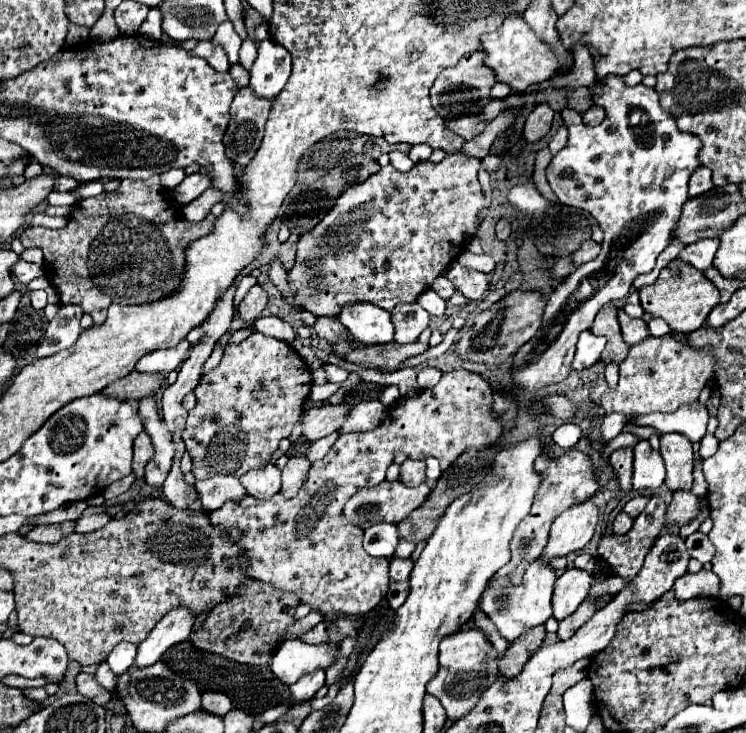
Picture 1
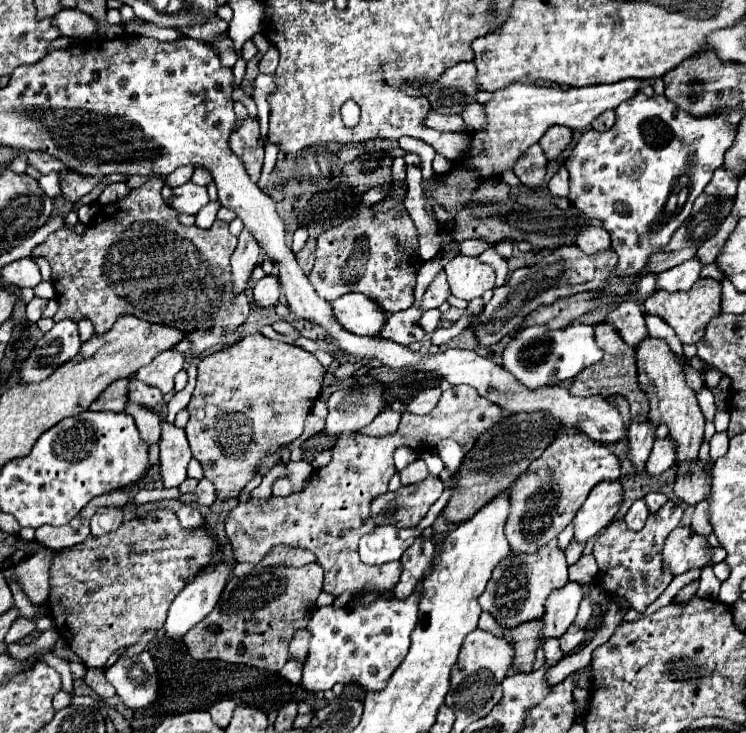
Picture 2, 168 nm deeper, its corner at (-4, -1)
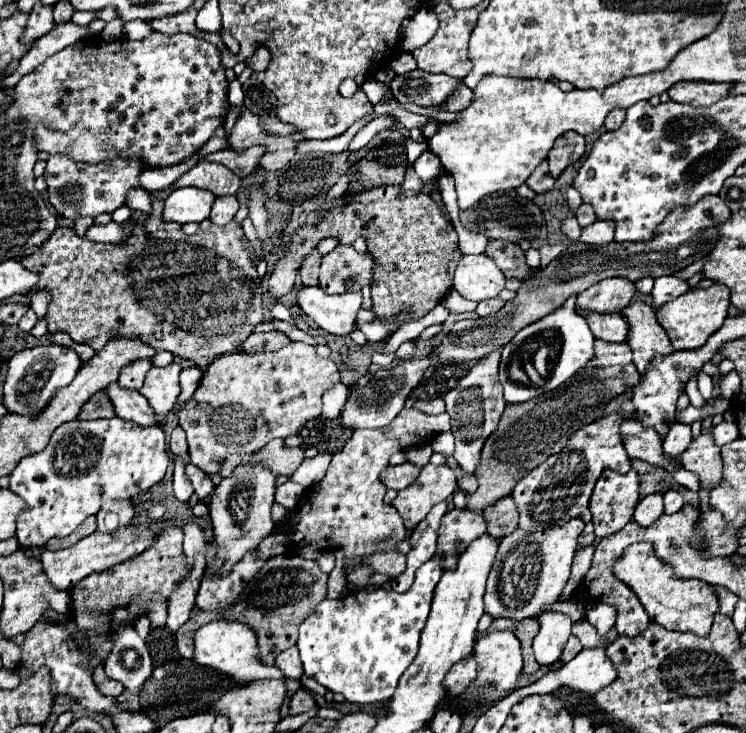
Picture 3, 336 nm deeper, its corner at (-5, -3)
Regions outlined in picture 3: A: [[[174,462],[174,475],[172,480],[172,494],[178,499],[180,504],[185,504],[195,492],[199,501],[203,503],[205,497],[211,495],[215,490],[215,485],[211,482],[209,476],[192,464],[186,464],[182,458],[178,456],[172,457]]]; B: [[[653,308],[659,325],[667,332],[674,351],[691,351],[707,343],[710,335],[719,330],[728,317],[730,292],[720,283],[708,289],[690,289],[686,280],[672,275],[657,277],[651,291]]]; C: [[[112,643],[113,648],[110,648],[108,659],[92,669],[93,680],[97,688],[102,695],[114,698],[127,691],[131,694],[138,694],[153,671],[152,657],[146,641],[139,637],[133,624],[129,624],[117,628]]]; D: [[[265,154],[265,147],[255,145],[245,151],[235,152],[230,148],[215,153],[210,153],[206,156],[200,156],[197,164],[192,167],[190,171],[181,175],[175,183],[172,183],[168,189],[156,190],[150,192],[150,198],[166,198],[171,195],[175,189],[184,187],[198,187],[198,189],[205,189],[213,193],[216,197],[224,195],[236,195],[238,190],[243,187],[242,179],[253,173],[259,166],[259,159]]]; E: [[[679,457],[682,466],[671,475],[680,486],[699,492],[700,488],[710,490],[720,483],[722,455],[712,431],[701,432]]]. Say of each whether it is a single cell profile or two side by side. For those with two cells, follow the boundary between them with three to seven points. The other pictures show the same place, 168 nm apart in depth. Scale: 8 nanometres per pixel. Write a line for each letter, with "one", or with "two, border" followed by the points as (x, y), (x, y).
A: two, border (186, 464), (184, 467), (185, 475), (194, 491)
B: two, border (690, 290), (672, 300), (655, 310)
C: two, border (103, 664), (104, 672), (110, 678), (120, 682), (127, 690)
D: two, border (203, 158), (230, 168), (241, 179)
E: two, border (681, 466), (687, 470), (692, 470), (698, 476), (701, 487)

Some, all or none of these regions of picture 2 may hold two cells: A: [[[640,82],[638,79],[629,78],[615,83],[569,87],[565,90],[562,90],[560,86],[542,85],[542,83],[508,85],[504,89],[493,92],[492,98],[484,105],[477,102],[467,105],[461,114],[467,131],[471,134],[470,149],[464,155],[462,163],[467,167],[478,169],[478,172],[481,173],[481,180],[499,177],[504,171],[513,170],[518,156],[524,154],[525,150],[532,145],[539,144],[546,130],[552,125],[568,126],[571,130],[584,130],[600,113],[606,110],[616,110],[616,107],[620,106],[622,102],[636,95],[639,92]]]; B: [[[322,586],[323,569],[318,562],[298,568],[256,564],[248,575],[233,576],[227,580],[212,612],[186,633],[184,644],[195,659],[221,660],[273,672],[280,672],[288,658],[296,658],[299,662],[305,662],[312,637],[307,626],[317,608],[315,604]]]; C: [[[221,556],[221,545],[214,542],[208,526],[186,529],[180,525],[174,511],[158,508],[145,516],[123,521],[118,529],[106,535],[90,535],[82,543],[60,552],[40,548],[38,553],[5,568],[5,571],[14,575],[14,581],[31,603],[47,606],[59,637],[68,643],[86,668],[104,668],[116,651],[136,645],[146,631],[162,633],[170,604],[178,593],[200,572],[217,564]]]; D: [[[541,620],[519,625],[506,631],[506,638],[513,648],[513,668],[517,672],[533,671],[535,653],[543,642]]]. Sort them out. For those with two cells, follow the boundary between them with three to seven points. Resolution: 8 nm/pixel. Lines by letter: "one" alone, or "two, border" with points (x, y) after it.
A: two, border (484, 105), (485, 126), (482, 130), (470, 133)
B: two, border (306, 628), (300, 628), (291, 638), (287, 650), (289, 657)
C: two, border (55, 552), (48, 565), (48, 592), (44, 598), (45, 603)
D: one

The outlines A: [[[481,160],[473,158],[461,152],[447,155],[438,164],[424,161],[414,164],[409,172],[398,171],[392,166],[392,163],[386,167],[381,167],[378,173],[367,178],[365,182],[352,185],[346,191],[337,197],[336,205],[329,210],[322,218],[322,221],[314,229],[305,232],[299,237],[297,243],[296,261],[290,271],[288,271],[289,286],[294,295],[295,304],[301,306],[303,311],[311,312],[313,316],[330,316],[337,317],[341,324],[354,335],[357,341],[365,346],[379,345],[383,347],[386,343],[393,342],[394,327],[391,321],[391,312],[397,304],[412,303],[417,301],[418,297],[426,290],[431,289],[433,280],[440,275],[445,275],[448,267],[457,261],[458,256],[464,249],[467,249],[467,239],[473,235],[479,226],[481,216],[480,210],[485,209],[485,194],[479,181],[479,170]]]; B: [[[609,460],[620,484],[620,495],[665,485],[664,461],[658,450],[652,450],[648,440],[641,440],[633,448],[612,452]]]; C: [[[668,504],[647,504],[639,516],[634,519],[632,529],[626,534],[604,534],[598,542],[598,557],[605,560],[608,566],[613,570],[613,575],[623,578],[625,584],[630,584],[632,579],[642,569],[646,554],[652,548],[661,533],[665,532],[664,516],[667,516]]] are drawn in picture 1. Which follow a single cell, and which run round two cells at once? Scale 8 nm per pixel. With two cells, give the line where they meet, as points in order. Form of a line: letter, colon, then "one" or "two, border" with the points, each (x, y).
A: two, border (390, 313), (382, 307), (367, 301), (355, 301), (347, 303), (339, 311), (337, 317)
B: two, border (633, 448), (631, 476), (633, 489)
C: one

